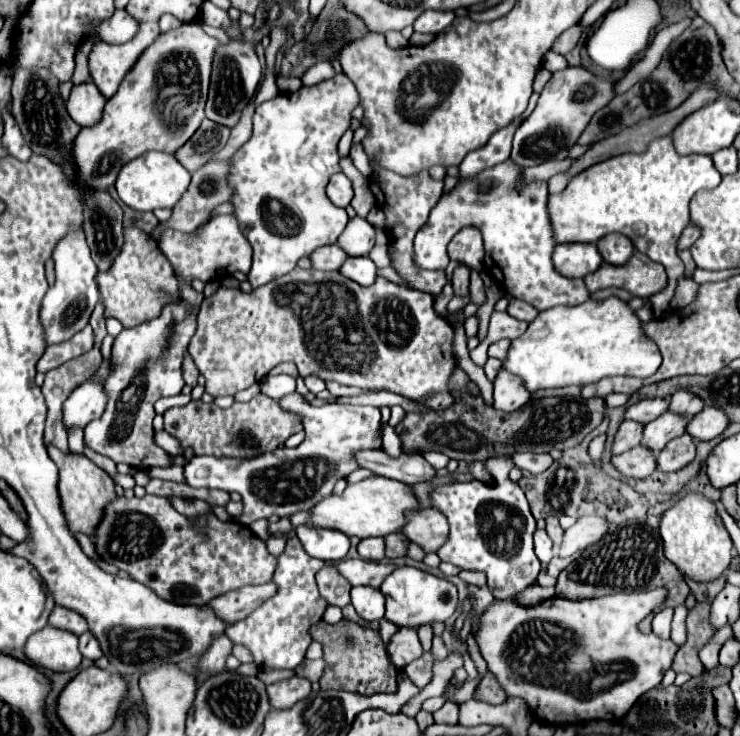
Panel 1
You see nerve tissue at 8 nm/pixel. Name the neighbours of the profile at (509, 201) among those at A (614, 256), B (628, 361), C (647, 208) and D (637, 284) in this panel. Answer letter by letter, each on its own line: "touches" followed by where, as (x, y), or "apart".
A: apart
B: touches (566, 306)
C: touches (551, 220)
D: touches (586, 287)

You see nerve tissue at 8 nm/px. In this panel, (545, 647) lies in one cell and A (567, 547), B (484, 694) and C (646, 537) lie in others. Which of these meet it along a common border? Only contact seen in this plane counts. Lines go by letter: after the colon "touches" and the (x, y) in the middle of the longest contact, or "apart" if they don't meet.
A: apart
B: touches (498, 682)
C: touches (583, 598)

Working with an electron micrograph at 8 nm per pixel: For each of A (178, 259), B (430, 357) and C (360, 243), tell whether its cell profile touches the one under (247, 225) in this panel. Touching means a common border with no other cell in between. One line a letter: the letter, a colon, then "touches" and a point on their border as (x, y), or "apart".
A: touches (247, 241)
B: touches (274, 279)
C: touches (343, 231)

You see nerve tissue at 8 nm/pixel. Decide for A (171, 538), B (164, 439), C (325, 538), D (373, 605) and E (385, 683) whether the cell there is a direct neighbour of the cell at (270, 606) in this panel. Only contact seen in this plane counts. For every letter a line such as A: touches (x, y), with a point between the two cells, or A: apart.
A: touches (275, 568)
B: apart
C: touches (308, 553)
D: apart
E: touches (311, 626)

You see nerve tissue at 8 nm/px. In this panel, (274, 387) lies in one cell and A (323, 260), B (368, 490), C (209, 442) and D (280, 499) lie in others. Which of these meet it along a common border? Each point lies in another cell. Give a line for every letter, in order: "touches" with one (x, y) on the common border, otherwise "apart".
A: apart
B: apart
C: touches (269, 396)
D: touches (285, 394)

